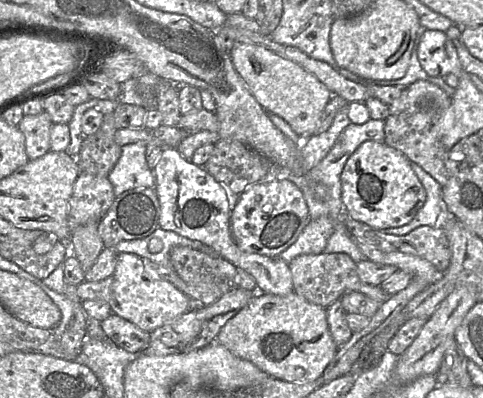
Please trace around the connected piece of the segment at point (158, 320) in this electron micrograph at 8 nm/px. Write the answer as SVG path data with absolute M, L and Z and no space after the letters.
M119 252L113 274L103 280L90 282L84 280L76 286L77 295L84 300L103 300L107 302L113 314L133 323L139 329L153 330L171 323L190 310L190 298L166 280L154 279L144 268L142 258L131 253Z

